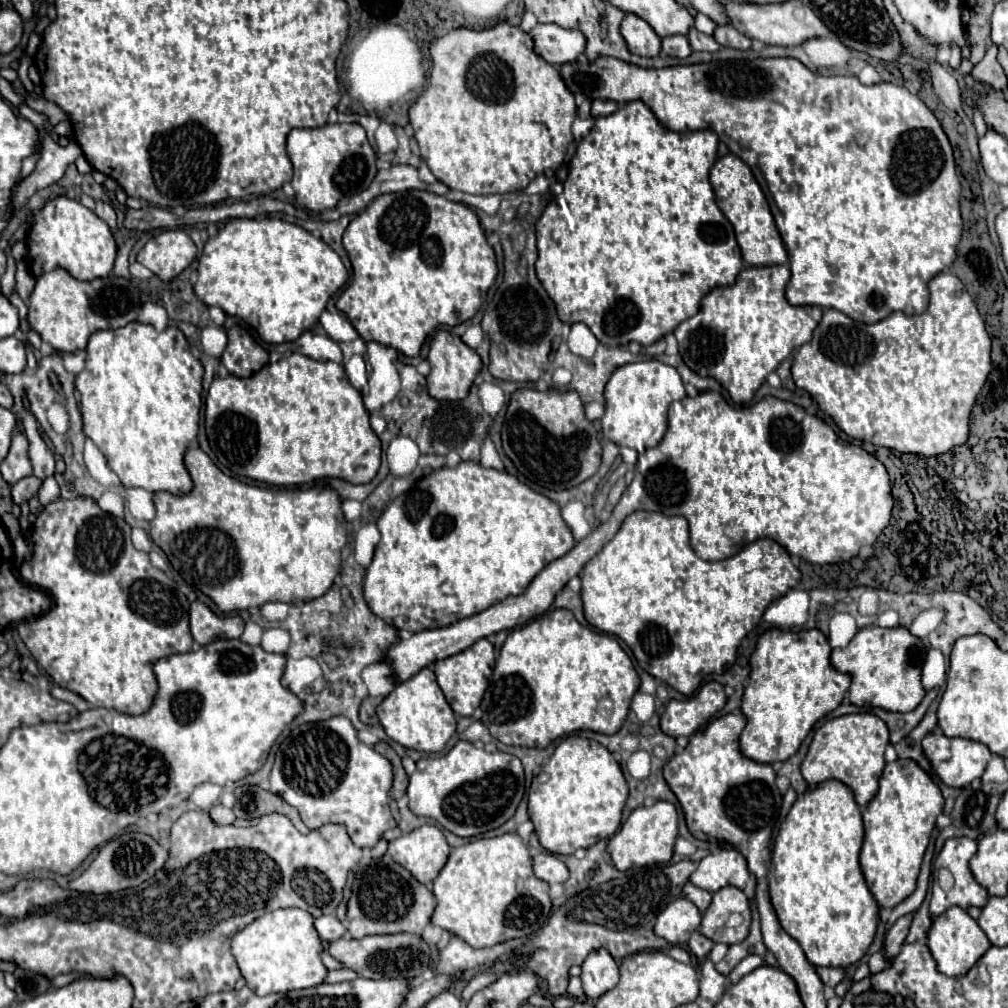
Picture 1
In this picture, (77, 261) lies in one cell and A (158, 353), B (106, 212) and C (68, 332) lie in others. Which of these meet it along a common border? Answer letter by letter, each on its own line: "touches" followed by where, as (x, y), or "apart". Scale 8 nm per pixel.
A: apart
B: touches (104, 221)
C: touches (72, 275)

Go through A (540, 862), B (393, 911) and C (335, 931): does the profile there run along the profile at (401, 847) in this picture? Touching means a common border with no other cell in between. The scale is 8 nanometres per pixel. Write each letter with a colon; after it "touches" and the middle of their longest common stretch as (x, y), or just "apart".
A: apart
B: touches (408, 870)
C: apart

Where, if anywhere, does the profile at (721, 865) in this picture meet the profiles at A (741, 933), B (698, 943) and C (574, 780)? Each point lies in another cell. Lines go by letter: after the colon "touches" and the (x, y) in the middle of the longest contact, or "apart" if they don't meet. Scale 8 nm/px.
A: touches (728, 885)
B: apart
C: apart

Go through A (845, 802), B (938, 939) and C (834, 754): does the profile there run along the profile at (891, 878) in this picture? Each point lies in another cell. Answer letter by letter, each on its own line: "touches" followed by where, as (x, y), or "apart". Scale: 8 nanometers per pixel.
A: touches (860, 864)
B: apart
C: touches (878, 787)

